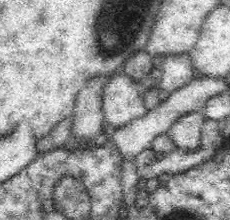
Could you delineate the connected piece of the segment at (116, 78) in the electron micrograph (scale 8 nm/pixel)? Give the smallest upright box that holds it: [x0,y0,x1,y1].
[99,75,149,129]

